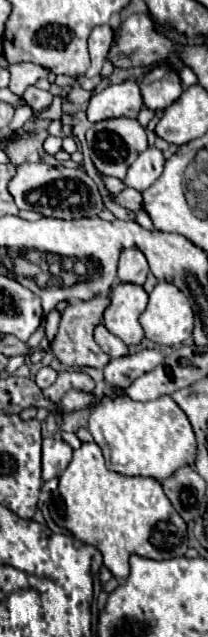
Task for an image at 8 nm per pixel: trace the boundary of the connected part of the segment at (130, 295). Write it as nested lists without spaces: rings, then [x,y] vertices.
[[[119,282],[109,290],[109,306],[103,312],[103,324],[127,346],[143,340],[143,328],[137,318],[145,310],[147,298],[143,286],[131,282]]]

